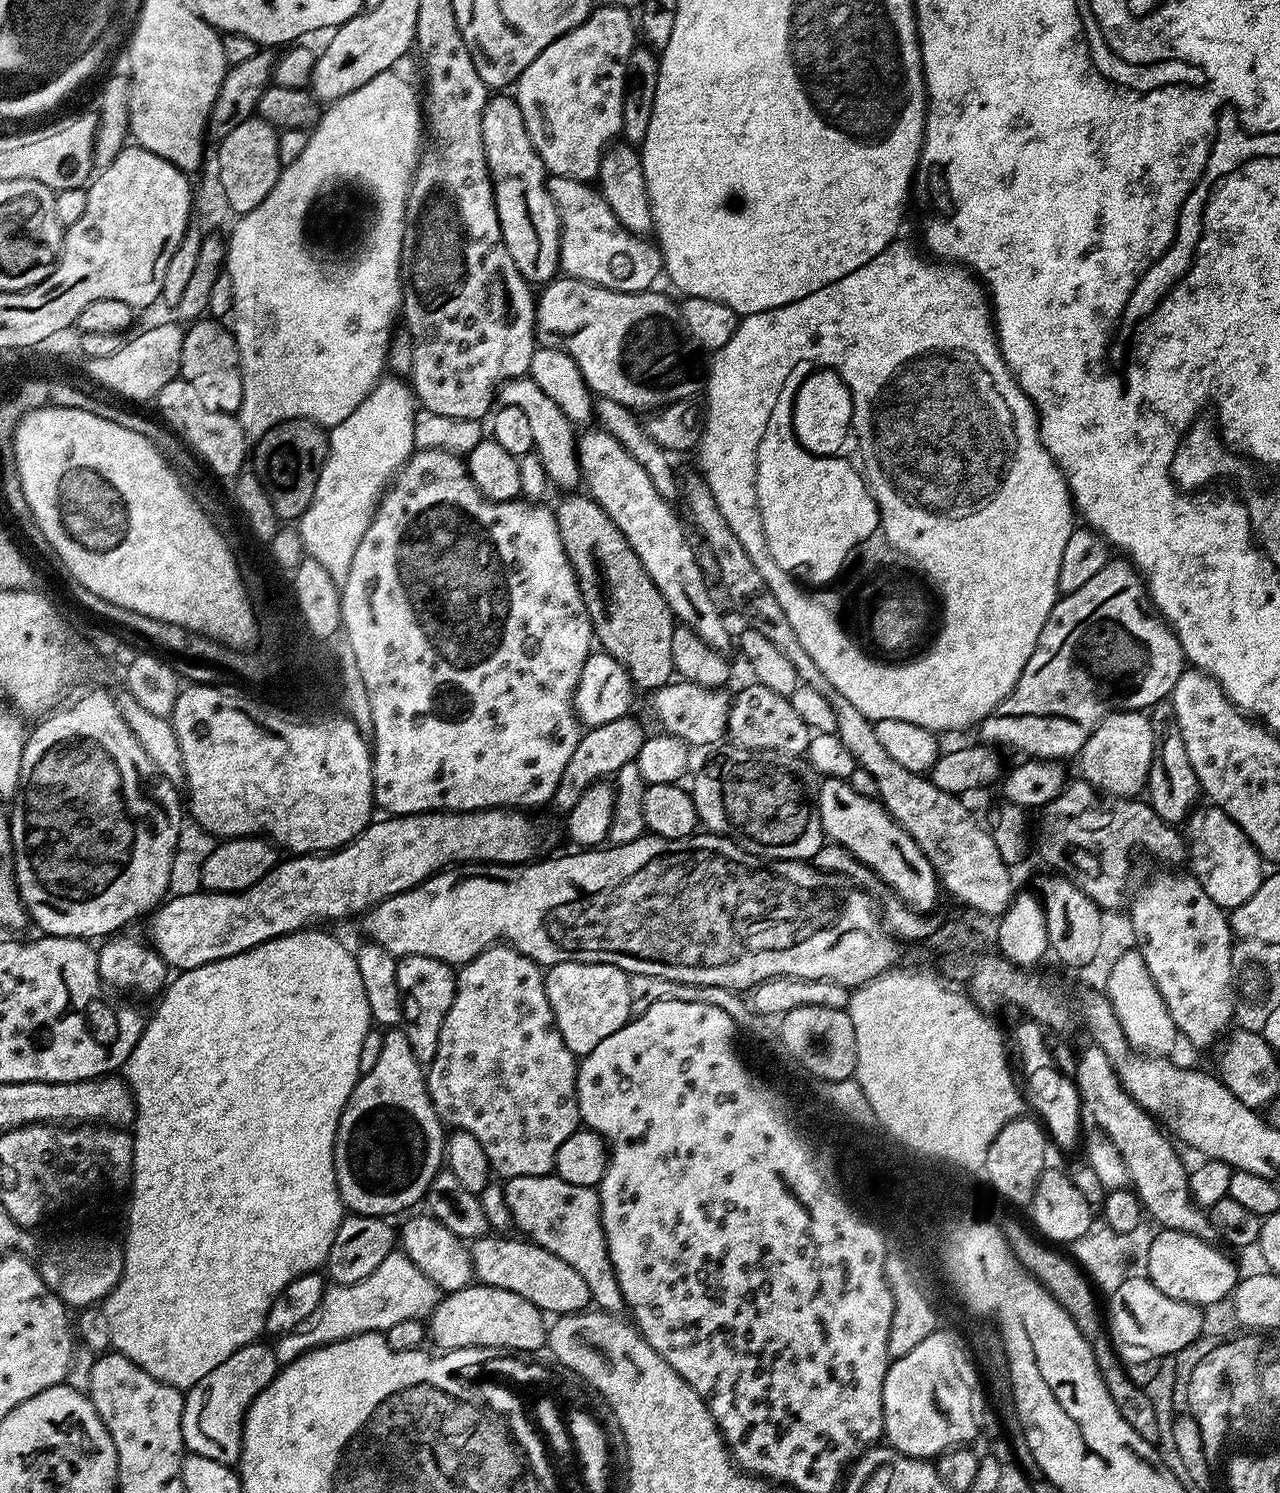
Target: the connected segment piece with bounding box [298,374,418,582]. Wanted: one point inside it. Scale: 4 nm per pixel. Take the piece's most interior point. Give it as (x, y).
(365, 451)

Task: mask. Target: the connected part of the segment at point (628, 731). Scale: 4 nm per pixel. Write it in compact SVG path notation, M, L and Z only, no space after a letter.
M632 714L623 716L614 722L587 729L581 735L570 762L566 762L566 770L562 770L562 778L558 778L558 786L550 801L551 807L556 807L561 814L571 812L591 784L599 784L605 778L615 777L616 772L622 770L622 766L635 761L638 750L644 745L646 731L644 732L643 726L634 717Z

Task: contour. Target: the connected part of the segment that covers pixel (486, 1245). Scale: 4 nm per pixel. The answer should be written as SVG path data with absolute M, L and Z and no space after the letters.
M489 1234L471 1241L472 1275L479 1283L498 1290L510 1290L545 1314L556 1312L552 1314L557 1317L583 1312L592 1304L590 1290L574 1266L562 1262L558 1254L550 1254L550 1250L527 1238L511 1240L510 1237L508 1234Z

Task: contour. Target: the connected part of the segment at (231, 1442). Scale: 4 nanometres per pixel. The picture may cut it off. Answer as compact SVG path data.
M257 1342L242 1346L222 1366L210 1370L202 1382L187 1389L182 1414L184 1447L193 1456L214 1458L214 1462L232 1466L240 1459L244 1419L258 1394L276 1376L276 1350L271 1343Z

